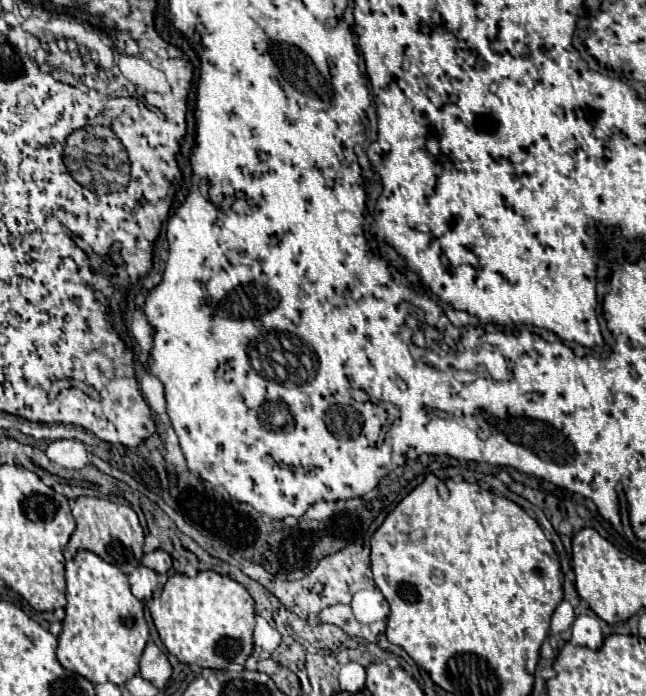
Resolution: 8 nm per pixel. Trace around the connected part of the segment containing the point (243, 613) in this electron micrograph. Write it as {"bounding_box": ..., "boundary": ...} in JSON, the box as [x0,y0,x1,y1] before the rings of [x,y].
{"bounding_box":[148,571,254,669],"boundary":[[[200,571],[196,577],[186,577],[186,575],[172,575],[164,591],[158,599],[148,601],[148,609],[152,615],[152,621],[158,629],[158,635],[164,643],[164,647],[180,661],[186,665],[198,665],[198,667],[208,667],[208,669],[228,669],[230,665],[238,663],[244,665],[246,659],[254,651],[254,599],[250,593],[230,577],[224,577],[216,571]]]}

